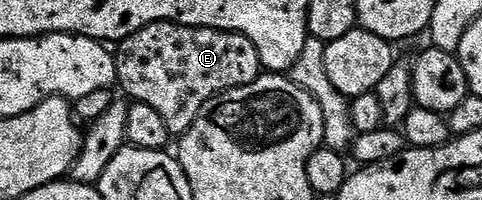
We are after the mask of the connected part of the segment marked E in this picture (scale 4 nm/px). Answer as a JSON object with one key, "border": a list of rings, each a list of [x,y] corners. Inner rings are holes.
{"border":[[[151,23],[138,33],[121,39],[115,48],[116,83],[132,103],[145,103],[156,110],[166,124],[169,136],[185,135],[194,125],[202,105],[224,91],[250,85],[262,73],[258,49],[254,41],[236,31],[219,31],[209,27],[187,27],[181,23]]]}

